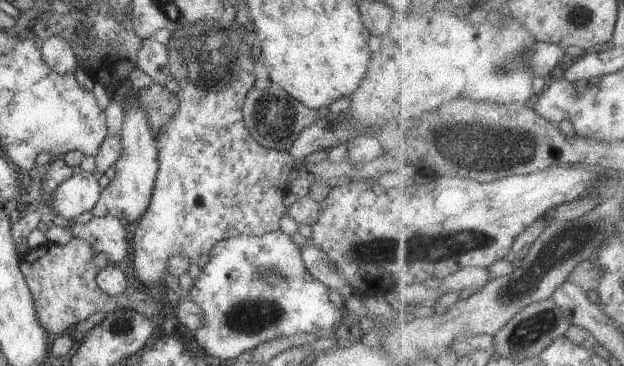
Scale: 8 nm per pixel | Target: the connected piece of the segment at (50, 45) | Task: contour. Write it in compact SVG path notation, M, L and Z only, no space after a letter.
M52 36L44 40L39 50L45 64L57 74L73 74L78 68L72 47L63 37Z

